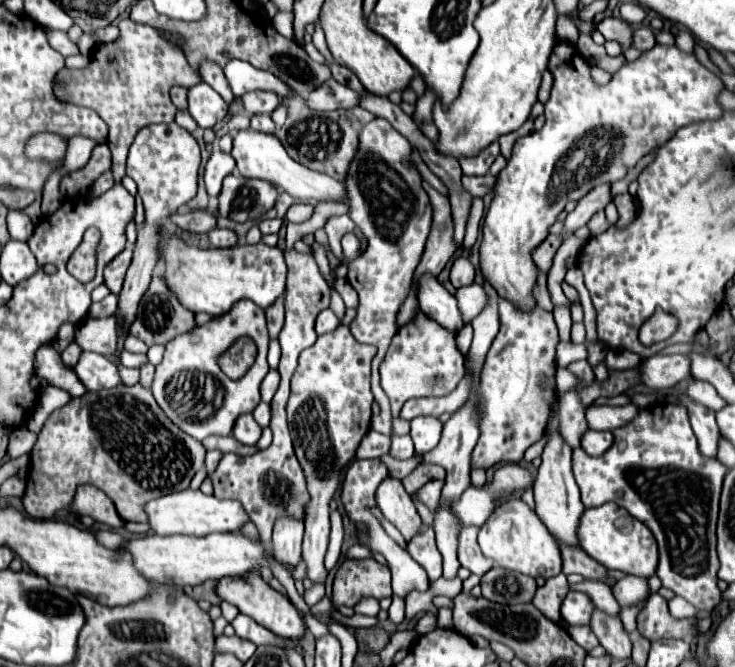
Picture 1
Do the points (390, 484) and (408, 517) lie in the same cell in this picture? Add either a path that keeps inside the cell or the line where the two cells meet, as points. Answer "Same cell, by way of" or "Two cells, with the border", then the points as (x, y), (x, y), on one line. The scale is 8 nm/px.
Same cell, by way of (406, 518)

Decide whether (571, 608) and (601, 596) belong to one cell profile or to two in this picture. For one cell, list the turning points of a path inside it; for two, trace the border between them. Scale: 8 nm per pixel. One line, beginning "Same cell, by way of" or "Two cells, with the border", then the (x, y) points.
Two cells, with the border (569, 591), (582, 591), (586, 594), (589, 594), (590, 598), (592, 598), (592, 602), (594, 602), (595, 604), (595, 609)

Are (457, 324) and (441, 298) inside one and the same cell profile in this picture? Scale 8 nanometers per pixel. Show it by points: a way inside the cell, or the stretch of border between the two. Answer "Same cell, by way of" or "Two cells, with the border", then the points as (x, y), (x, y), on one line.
Same cell, by way of (451, 309)

